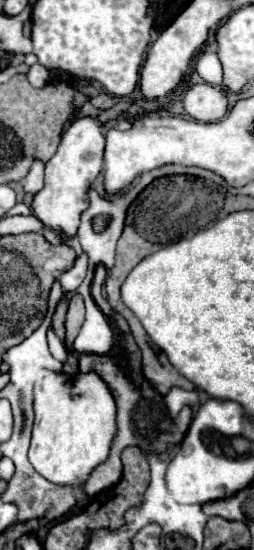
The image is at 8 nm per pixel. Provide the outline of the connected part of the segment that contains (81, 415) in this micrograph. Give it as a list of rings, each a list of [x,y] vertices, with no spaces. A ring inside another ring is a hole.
[[[40,372],[34,384],[34,428],[28,452],[28,460],[38,474],[42,474],[48,482],[54,482],[58,486],[68,488],[82,486],[92,474],[92,470],[102,462],[106,462],[114,436],[116,436],[116,402],[110,394],[110,388],[104,384],[104,380],[100,380],[100,376],[96,376],[96,372],[90,372],[88,376],[84,374],[56,376],[54,372]],[[70,378],[74,378],[72,384],[68,384]]]

